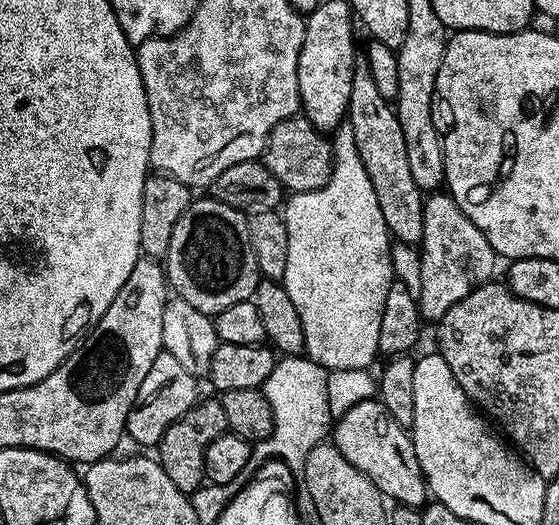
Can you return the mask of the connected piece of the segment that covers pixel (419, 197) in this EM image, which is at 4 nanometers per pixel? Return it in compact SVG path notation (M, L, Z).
M357 58L356 68L352 74L350 85L350 101L346 122L352 126L354 145L362 157L362 165L366 173L370 173L370 185L374 185L374 193L378 196L378 209L382 209L382 217L388 226L389 236L397 243L416 245L424 233L424 201L425 192L414 185L414 176L410 174L410 164L406 158L406 137L402 137L402 125L398 125L398 117L393 104L374 85L374 77L370 77L368 60Z

